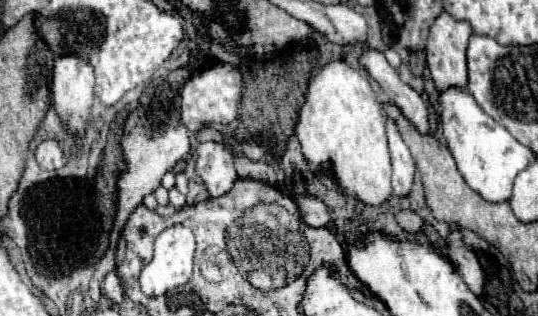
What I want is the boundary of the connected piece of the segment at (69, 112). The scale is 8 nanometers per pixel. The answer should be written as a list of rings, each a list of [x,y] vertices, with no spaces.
[[[76,55],[54,59],[52,99],[70,131],[84,131],[94,101],[94,67]]]

